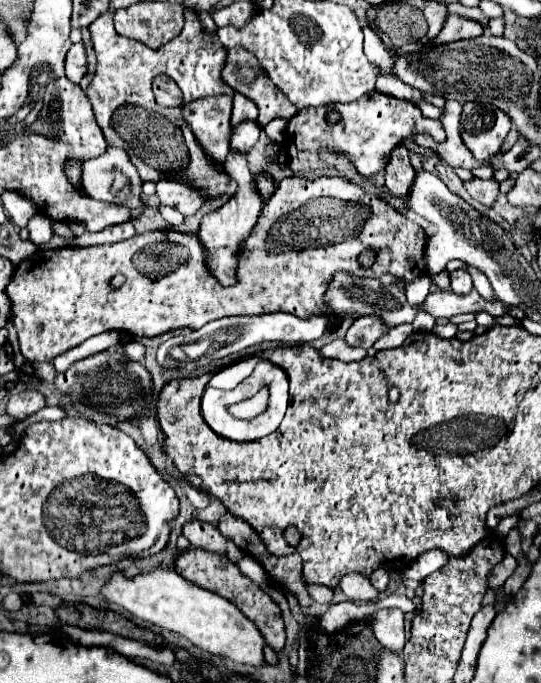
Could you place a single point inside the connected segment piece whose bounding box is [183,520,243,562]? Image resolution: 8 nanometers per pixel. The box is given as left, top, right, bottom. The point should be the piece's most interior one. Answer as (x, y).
(205, 535)

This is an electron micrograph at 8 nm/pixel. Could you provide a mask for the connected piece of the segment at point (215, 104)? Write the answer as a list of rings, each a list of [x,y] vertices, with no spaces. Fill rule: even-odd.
[[[205,96],[185,104],[181,110],[183,120],[191,128],[205,156],[209,156],[215,166],[223,166],[231,138],[231,96]]]

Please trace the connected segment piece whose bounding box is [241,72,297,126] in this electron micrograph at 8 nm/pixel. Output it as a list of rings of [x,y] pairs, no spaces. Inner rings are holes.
[[[259,72],[257,80],[251,86],[241,88],[243,96],[253,100],[259,108],[257,122],[265,126],[273,118],[285,118],[291,120],[291,116],[297,112],[297,108],[287,100],[287,96],[269,80],[265,72]]]

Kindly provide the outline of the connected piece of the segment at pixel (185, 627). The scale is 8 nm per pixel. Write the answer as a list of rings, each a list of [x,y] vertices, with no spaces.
[[[117,570],[101,588],[101,596],[111,604],[129,610],[133,616],[145,622],[183,634],[195,646],[209,650],[211,654],[221,654],[231,658],[233,662],[249,666],[265,664],[265,640],[257,626],[249,618],[245,618],[241,610],[235,608],[235,604],[221,598],[219,594],[187,582],[175,570],[149,570],[133,578],[125,578],[123,572]]]

